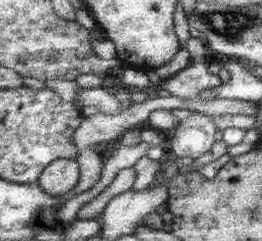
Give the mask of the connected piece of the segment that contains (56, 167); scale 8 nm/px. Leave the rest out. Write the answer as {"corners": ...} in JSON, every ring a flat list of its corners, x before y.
{"corners":[[56,159,42,173,38,185,48,194,57,197,58,194,74,190,81,179,81,164,79,159]]}

